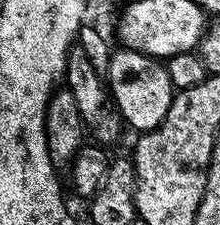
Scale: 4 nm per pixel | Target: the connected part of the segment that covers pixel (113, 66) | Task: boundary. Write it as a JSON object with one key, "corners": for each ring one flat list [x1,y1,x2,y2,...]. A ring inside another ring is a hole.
{"corners":[[118,49,111,54,108,68,108,88,123,120,135,127,135,132,141,133,156,129,160,121,168,113,168,105,172,105,176,88,170,84,170,78,165,66,159,60,142,55,139,51]]}

